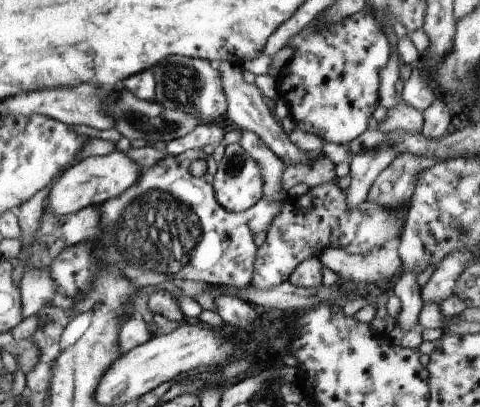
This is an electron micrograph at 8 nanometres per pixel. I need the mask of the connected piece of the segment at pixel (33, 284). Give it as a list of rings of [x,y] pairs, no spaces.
[[[24,263],[24,274],[22,274],[22,280],[20,280],[20,286],[18,286],[20,294],[20,316],[23,319],[36,315],[36,312],[47,306],[48,302],[52,302],[52,280],[50,276],[46,274],[46,270],[38,268],[34,270],[34,267],[28,268]]]

